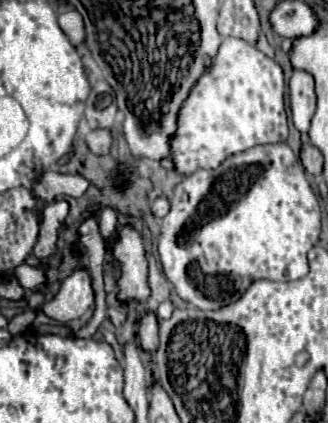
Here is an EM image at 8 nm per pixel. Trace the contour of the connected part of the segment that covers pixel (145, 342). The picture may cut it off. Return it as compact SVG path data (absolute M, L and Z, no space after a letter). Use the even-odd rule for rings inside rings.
M144 312L138 320L138 338L142 352L152 354L158 348L158 318L154 312Z

